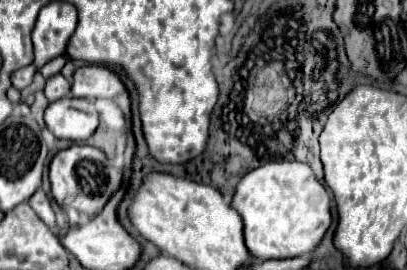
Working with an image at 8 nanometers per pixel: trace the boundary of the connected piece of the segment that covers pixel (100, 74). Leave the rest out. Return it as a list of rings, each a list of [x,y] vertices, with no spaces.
[[[81,66],[75,72],[75,80],[71,86],[71,96],[75,98],[111,98],[125,112],[127,120],[131,120],[131,96],[121,82],[121,78],[105,68],[105,66]]]

